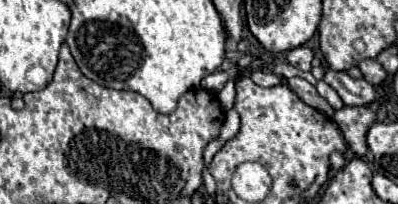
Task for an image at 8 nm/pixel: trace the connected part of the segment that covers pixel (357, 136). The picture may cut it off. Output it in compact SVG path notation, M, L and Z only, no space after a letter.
M345 106L341 110L333 112L333 120L335 124L341 128L347 146L357 154L357 156L365 156L367 152L367 130L375 120L375 112L367 106Z

